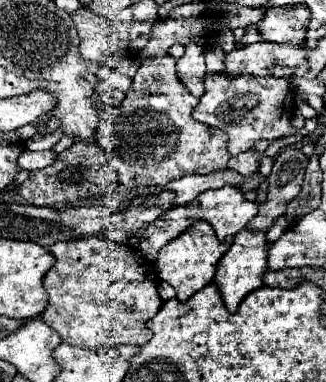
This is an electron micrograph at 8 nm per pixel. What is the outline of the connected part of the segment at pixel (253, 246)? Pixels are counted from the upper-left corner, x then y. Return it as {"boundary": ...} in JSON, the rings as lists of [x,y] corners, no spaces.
{"boundary":[[[244,228],[240,234],[234,236],[234,242],[232,242],[228,254],[224,254],[224,258],[218,262],[214,284],[218,286],[222,302],[230,314],[234,314],[238,310],[238,304],[242,302],[242,298],[246,294],[250,294],[252,290],[262,286],[262,276],[266,272],[268,248],[270,248],[270,244],[266,242],[264,234],[252,234],[250,230]]]}

